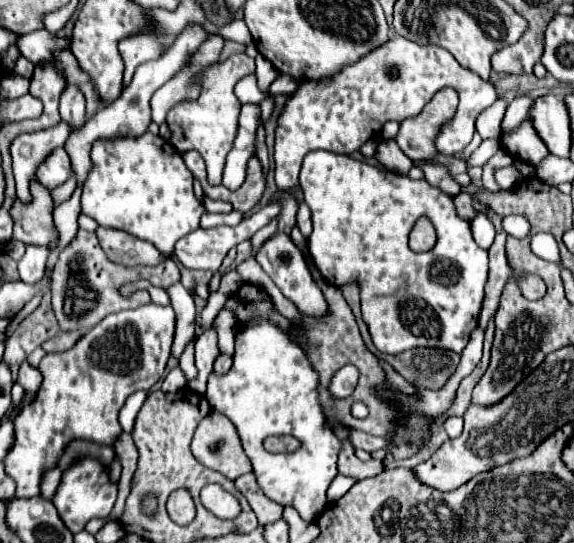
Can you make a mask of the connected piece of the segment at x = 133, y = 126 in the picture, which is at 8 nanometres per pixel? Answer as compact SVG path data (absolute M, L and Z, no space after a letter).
M186 29L184 33L180 33L180 37L176 39L176 45L172 45L172 49L168 49L168 53L164 57L160 57L160 61L148 61L148 63L140 65L140 69L136 69L136 77L132 79L132 85L128 85L128 89L124 89L124 93L112 105L106 105L104 109L100 109L100 113L90 117L80 129L70 133L66 143L64 143L64 149L72 161L78 183L86 181L88 169L92 167L90 149L92 149L92 143L96 139L146 133L146 129L150 125L150 97L152 97L152 93L158 87L162 87L166 81L170 81L182 69L188 55L194 53L206 41L206 37L208 37L208 33L204 33L204 29Z

